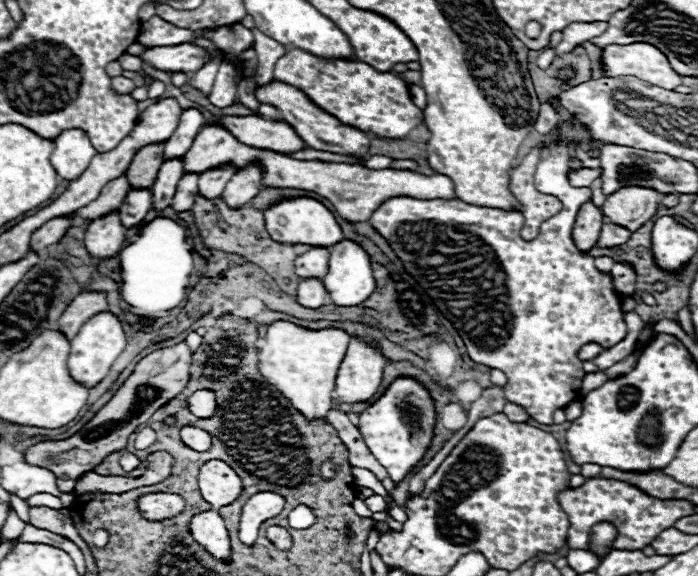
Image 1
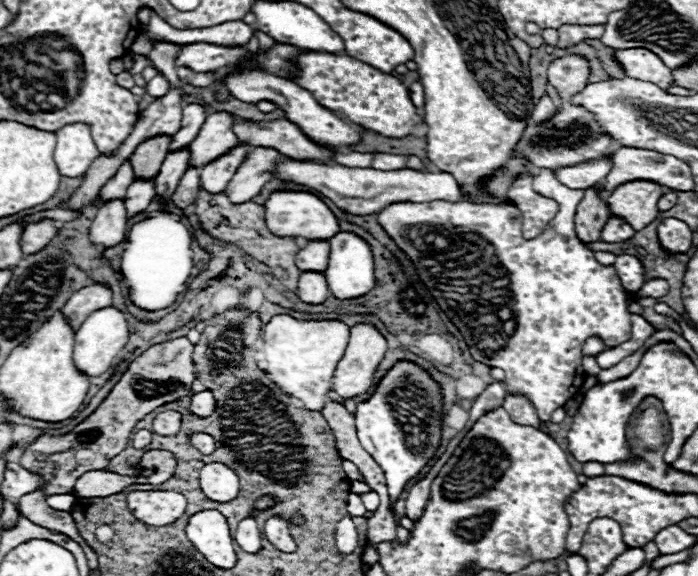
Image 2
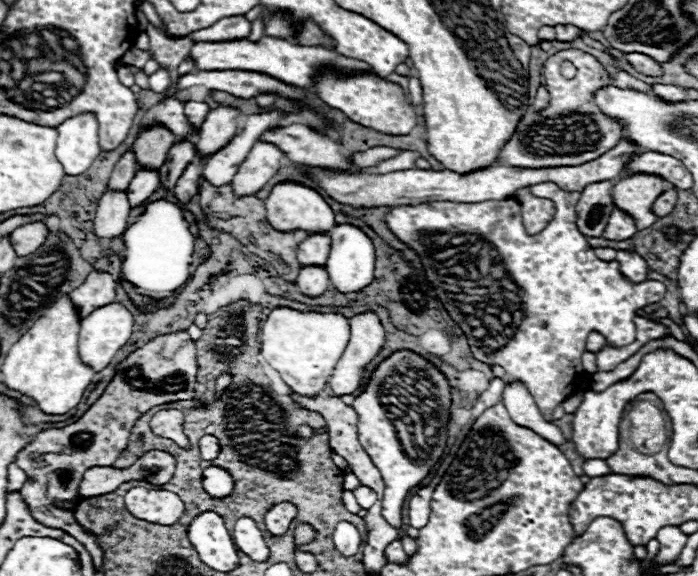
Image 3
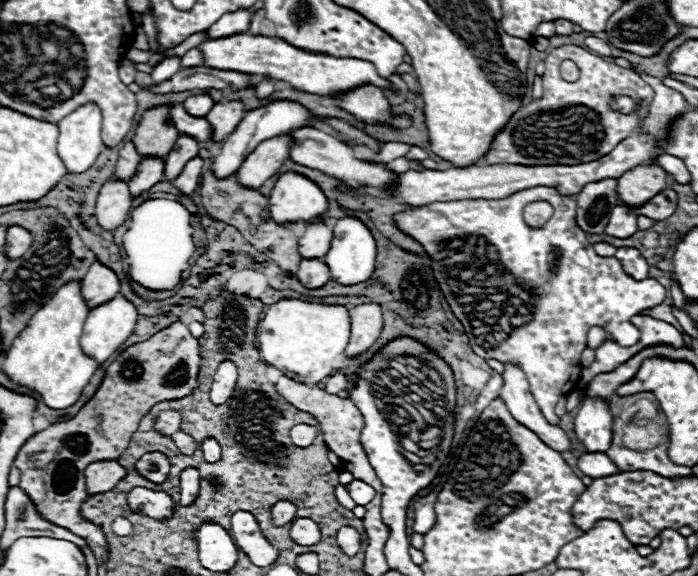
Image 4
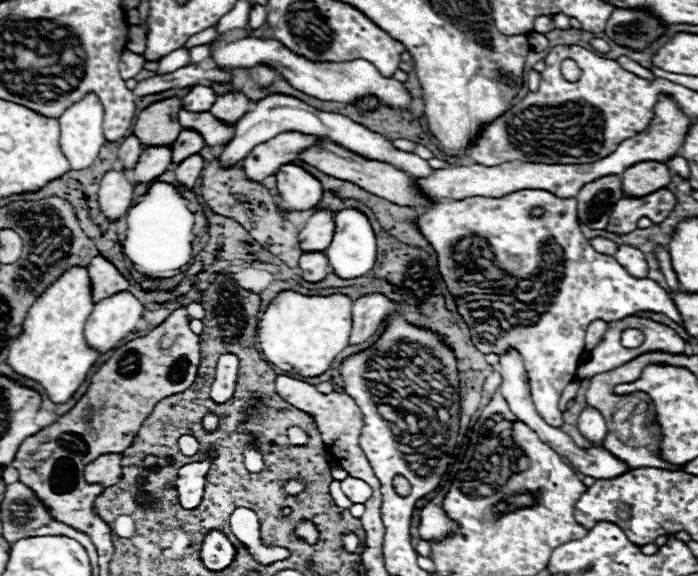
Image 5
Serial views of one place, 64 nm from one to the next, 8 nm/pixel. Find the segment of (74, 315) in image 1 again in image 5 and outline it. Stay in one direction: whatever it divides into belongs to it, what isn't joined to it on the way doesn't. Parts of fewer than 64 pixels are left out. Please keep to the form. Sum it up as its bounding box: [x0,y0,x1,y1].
[88,254,130,302]

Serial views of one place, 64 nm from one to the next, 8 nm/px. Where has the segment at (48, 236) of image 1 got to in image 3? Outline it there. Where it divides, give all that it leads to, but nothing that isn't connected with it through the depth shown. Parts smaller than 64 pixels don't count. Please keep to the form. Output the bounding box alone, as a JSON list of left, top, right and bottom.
[10,224,46,256]

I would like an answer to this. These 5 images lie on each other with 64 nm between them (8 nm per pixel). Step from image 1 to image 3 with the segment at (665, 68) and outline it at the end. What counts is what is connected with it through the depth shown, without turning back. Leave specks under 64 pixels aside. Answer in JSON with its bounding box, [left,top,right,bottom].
[626,52,662,76]

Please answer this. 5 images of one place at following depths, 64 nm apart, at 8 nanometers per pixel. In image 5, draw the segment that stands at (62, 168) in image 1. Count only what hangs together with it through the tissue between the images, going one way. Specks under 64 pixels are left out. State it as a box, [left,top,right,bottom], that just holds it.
[60,92,104,170]

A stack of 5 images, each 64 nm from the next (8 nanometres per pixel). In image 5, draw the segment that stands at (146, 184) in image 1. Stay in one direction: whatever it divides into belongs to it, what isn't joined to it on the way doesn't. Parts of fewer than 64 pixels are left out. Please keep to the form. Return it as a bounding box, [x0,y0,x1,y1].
[134,98,182,146]

